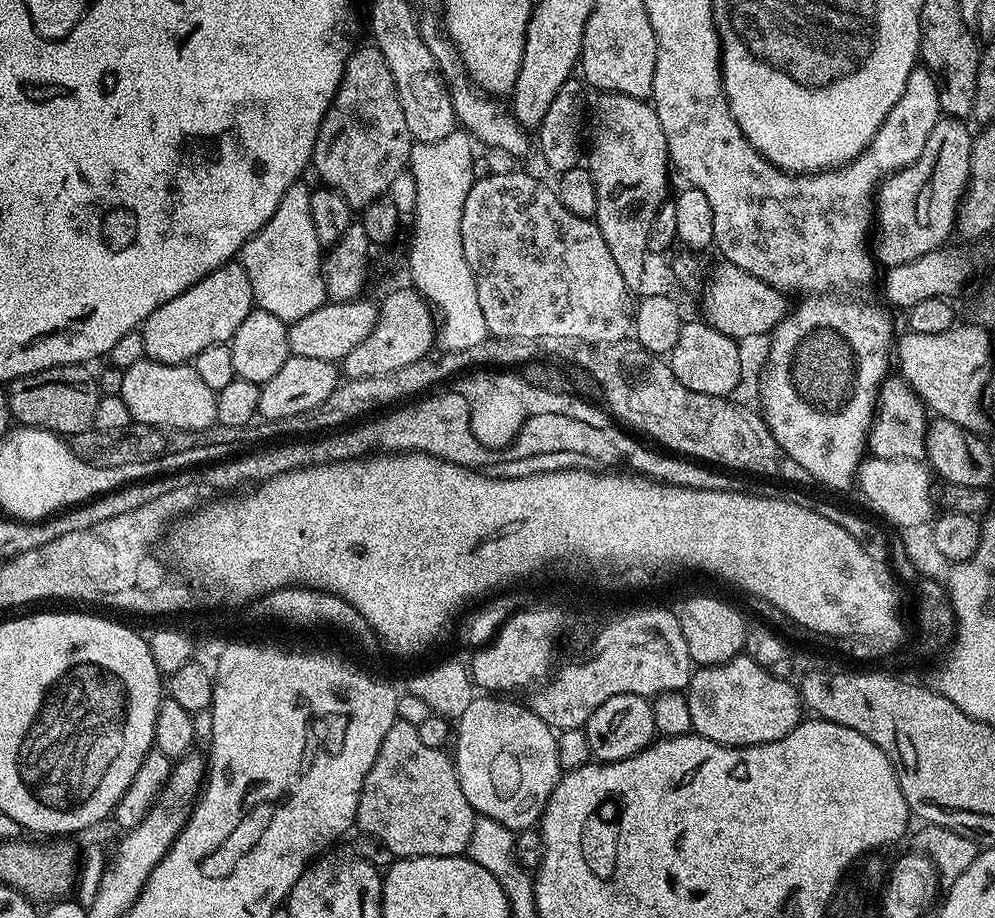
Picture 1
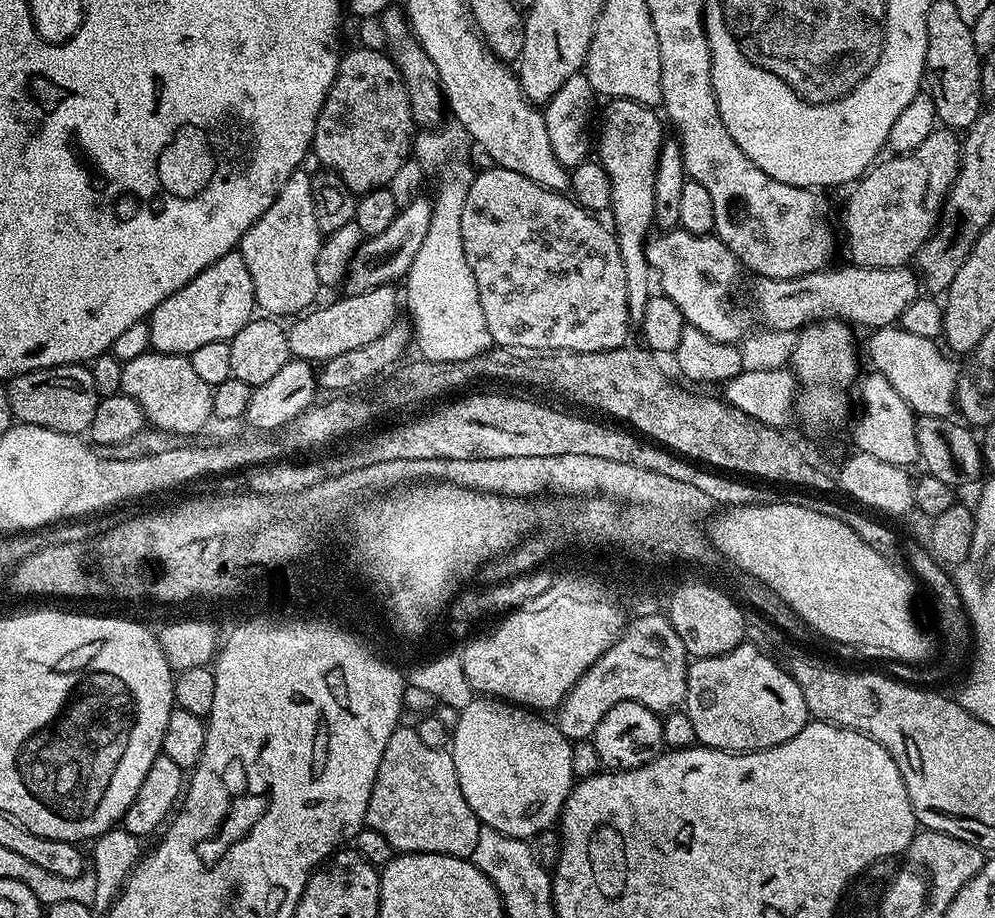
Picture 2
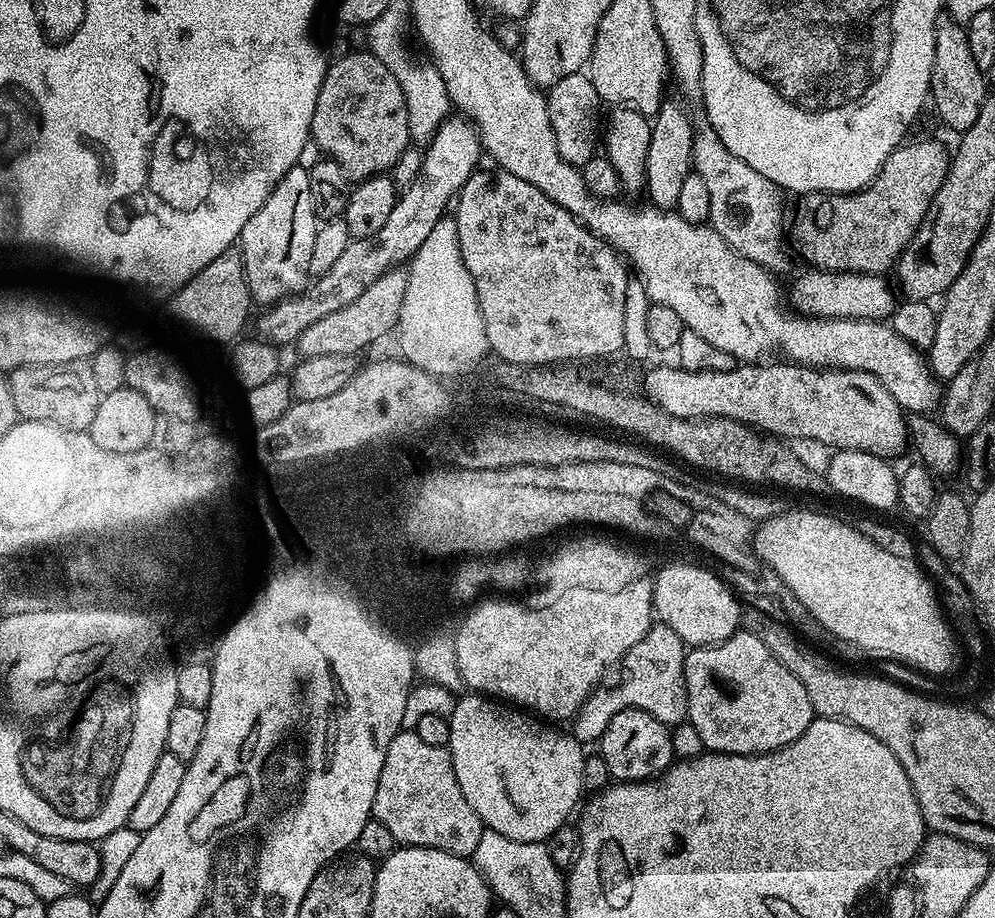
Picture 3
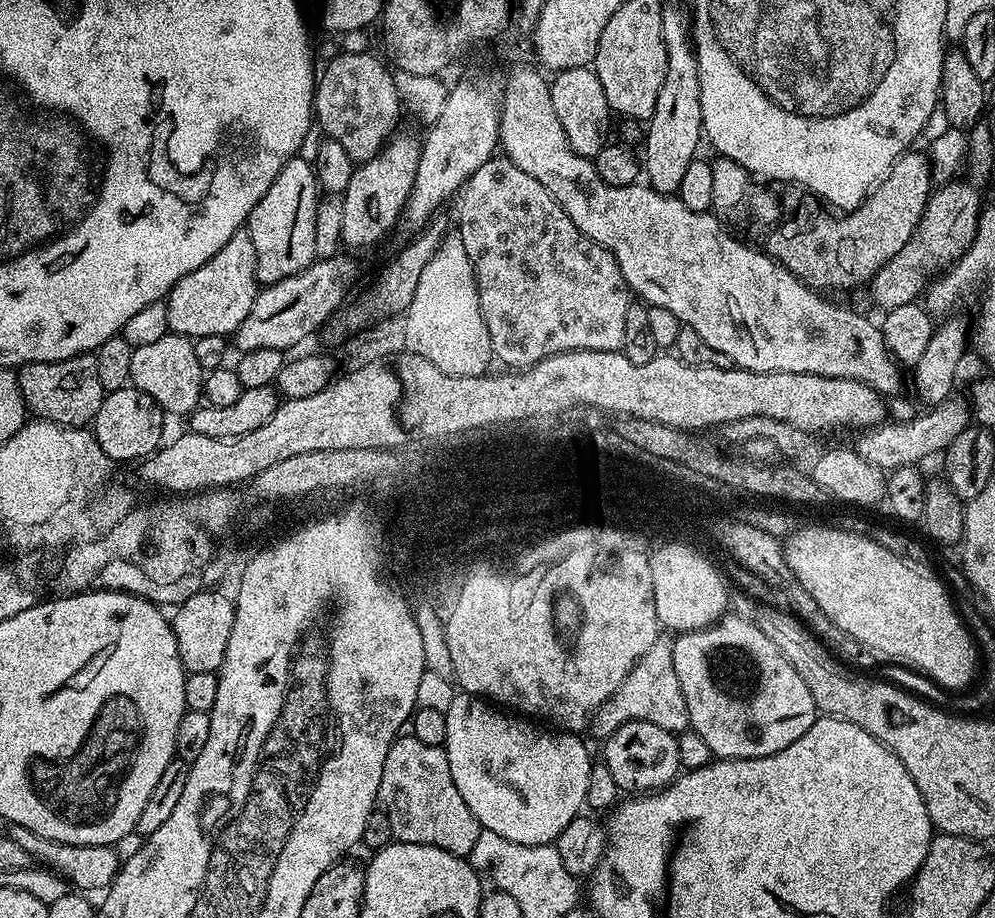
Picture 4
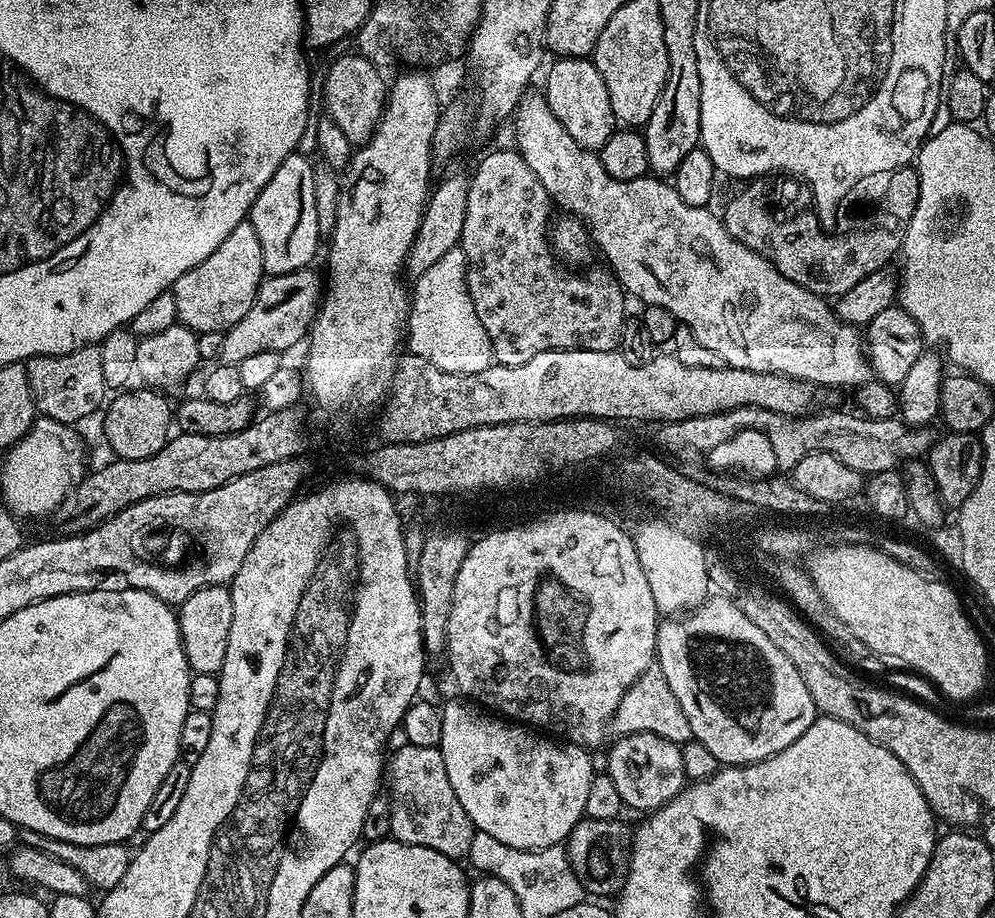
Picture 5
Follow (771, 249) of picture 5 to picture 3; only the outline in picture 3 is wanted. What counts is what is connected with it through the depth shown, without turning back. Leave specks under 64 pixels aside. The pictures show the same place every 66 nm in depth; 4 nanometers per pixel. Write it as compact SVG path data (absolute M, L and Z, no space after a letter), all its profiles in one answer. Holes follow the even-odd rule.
M916 140L905 142L899 148L886 158L886 162L882 166L882 170L873 178L866 188L860 189L859 192L851 194L828 194L823 197L824 200L817 206L816 212L800 212L796 216L796 240L800 243L800 256L805 260L805 265L811 266L813 269L821 272L866 272L869 274L884 274L895 265L900 256L904 252L904 247L911 242L914 234L920 229L924 219L928 217L928 211L932 208L934 202L934 194L938 194L938 190L942 186L942 182L948 173L948 165L950 163L949 149L944 149L942 145L936 140Z

